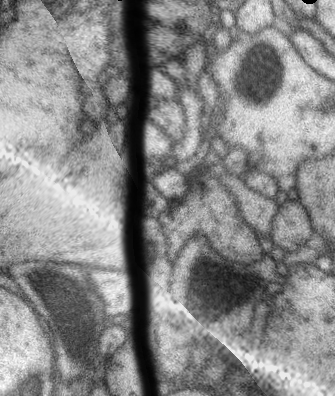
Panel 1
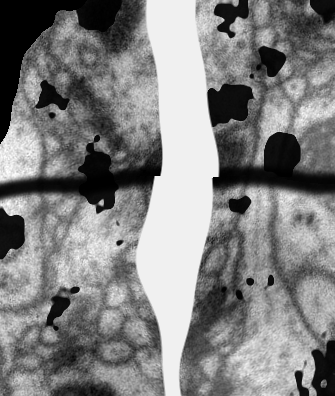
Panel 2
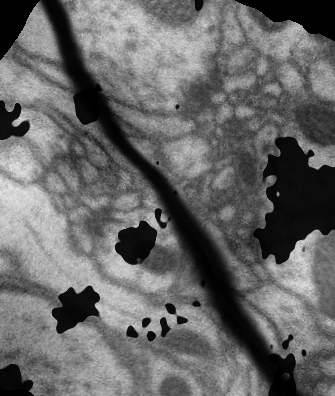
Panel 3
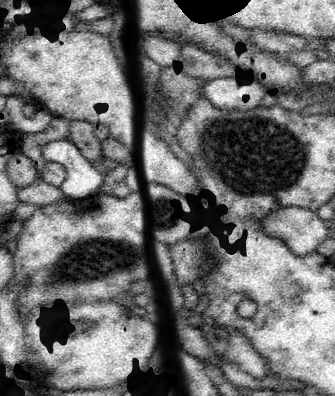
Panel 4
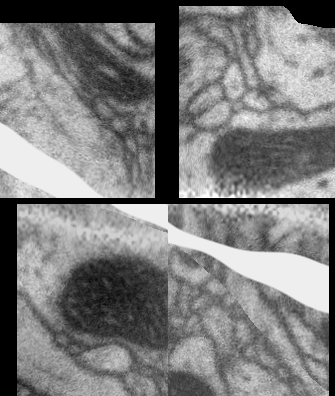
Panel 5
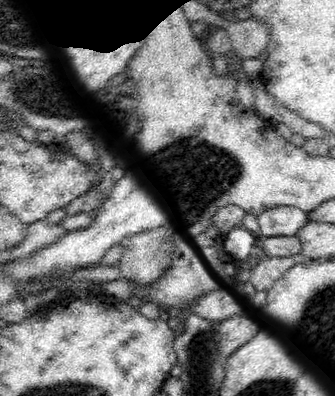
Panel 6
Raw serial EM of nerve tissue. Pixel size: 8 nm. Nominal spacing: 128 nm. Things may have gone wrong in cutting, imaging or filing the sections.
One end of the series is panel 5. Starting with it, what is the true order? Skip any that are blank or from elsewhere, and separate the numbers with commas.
5, 4, 2, 1, 6, 3

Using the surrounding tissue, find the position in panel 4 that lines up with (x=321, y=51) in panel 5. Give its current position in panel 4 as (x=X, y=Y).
(x=83, y=385)

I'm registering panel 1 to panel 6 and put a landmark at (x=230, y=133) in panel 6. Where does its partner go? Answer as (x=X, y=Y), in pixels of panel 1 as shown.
(x=91, y=160)

